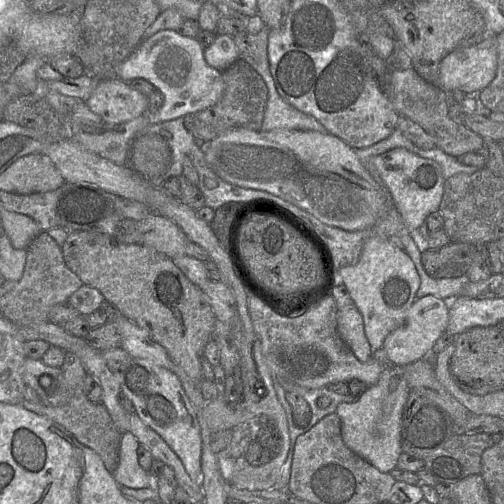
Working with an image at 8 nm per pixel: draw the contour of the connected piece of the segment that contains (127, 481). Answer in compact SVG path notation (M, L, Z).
M123 432L121 438L119 464L113 477L121 487L133 489L148 488L153 485L150 474L141 468L137 450L138 439L131 432Z

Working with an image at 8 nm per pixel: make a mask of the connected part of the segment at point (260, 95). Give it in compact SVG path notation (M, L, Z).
M240 56L222 73L224 91L220 100L207 109L183 117L185 128L197 141L208 142L237 127L261 130L268 100L268 89L263 78Z

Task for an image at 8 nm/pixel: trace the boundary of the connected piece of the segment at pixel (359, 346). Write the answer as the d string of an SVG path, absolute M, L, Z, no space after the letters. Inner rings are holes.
M355 305L338 309L337 331L359 361L369 361L372 349L365 335L363 317Z

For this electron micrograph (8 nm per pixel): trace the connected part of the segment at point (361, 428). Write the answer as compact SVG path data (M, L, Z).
M387 366L378 381L369 386L356 401L340 403L336 408L341 420L341 435L345 445L383 473L389 473L396 468L402 453L401 417L409 391L403 366Z

